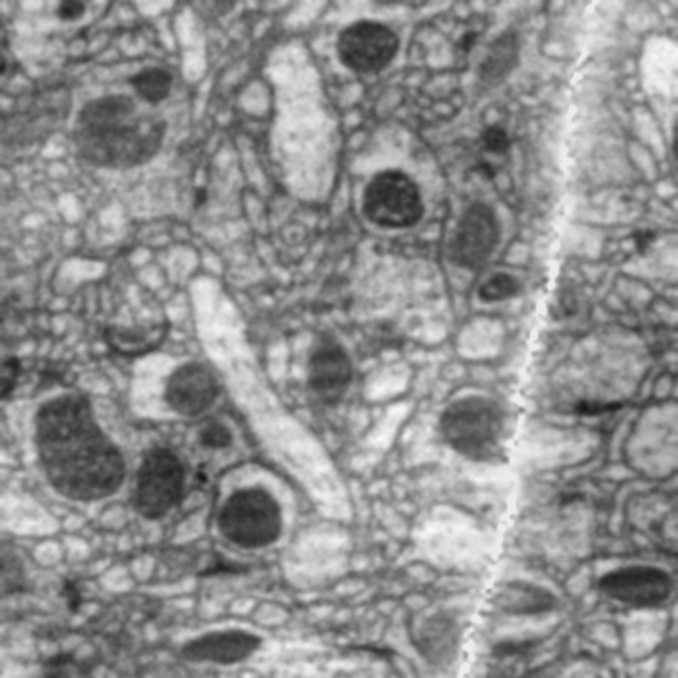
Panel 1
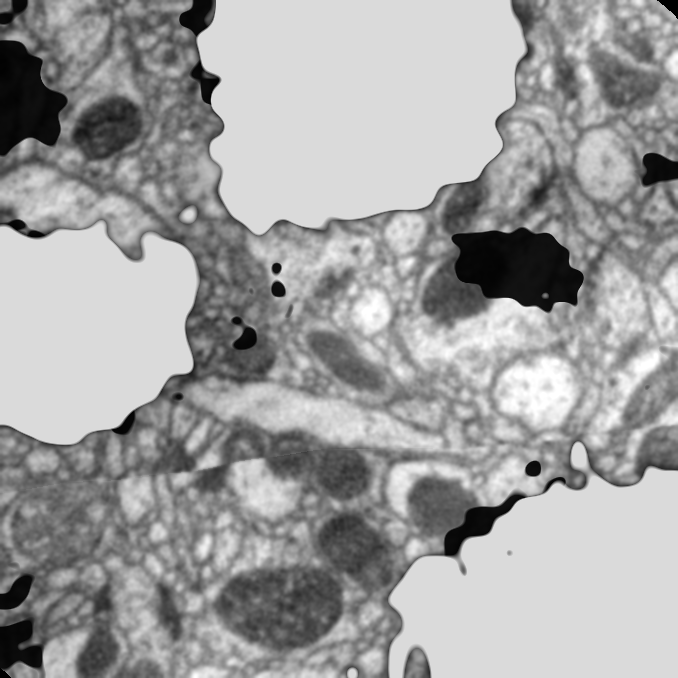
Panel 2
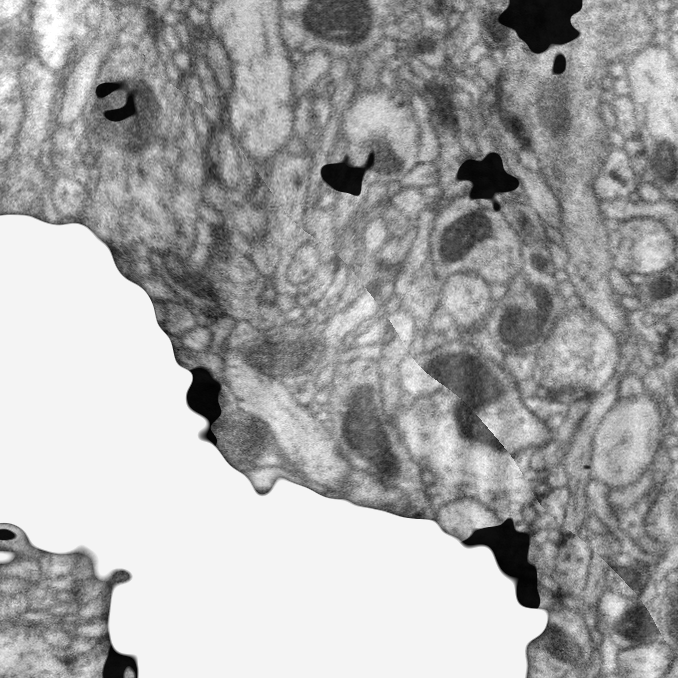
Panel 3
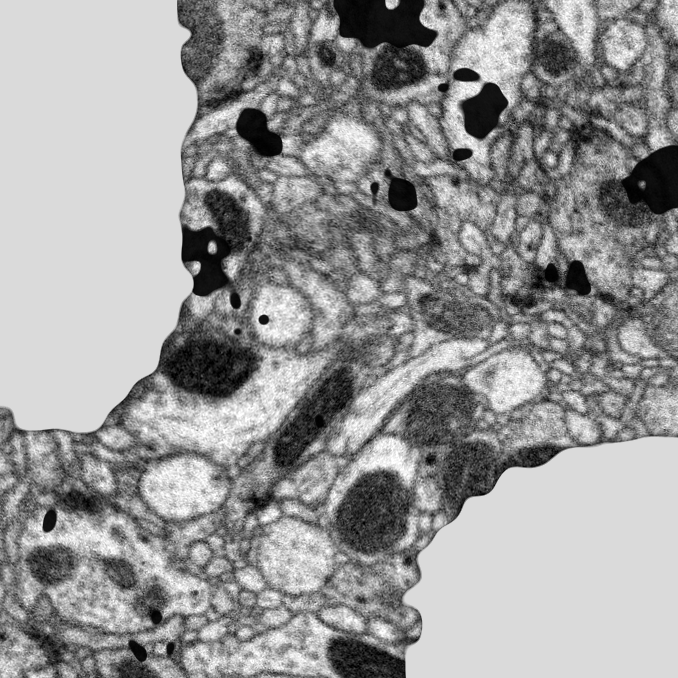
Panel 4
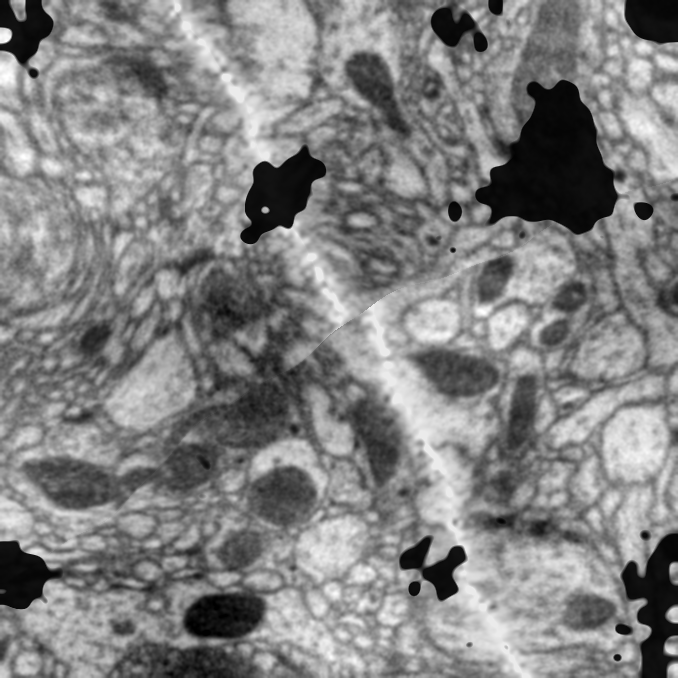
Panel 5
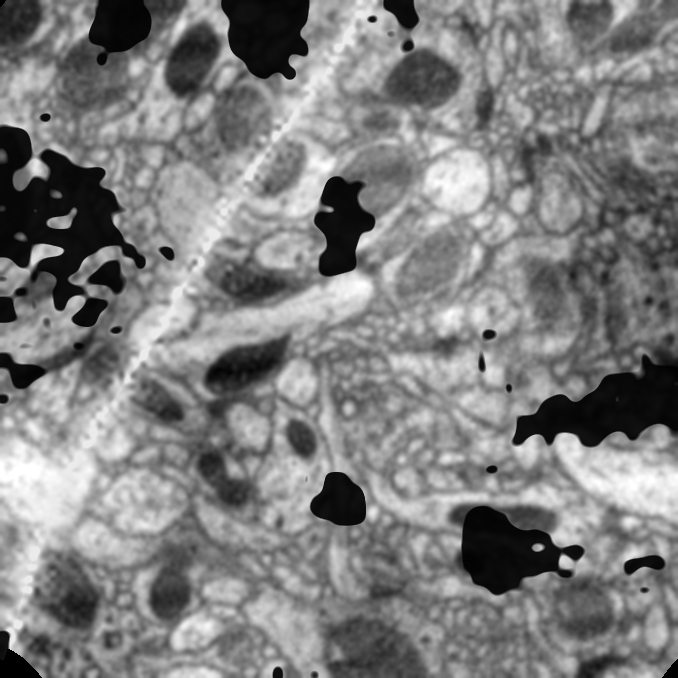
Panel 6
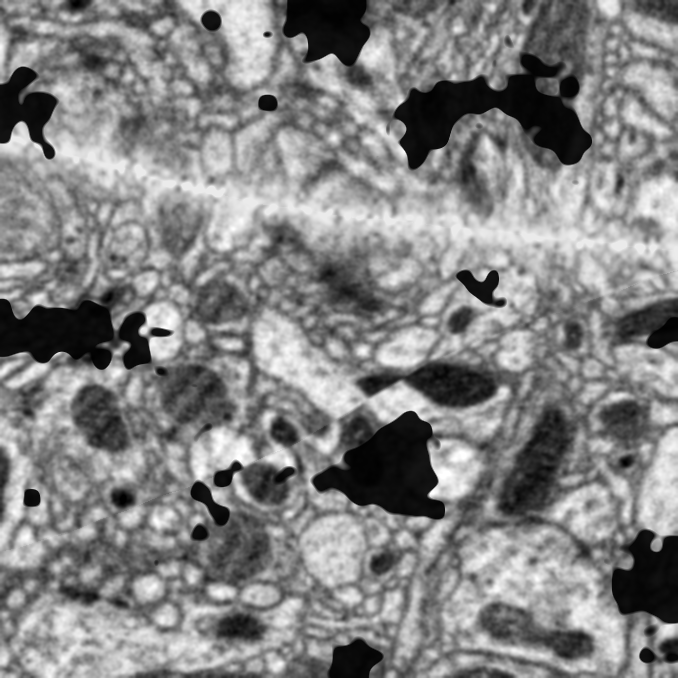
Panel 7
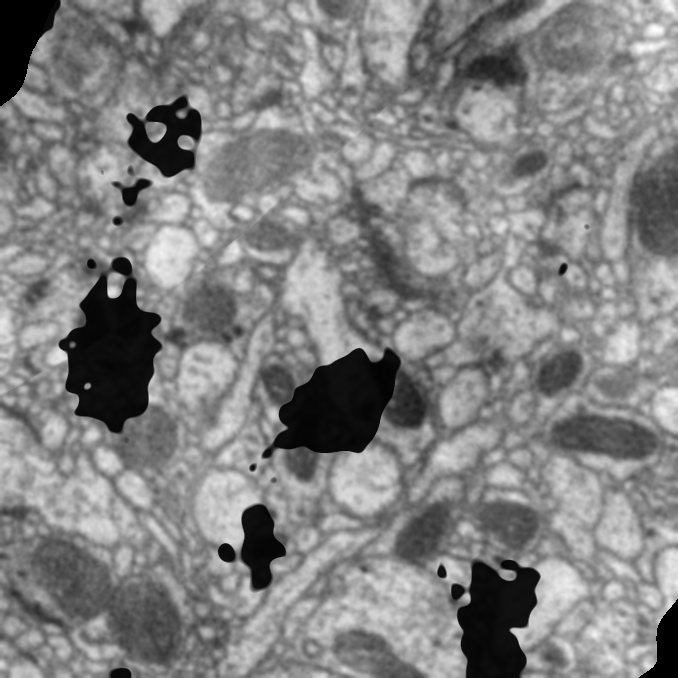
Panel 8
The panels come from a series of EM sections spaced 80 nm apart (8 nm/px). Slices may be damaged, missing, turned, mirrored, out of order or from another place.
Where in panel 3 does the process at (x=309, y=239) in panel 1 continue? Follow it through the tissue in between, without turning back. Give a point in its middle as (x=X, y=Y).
(x=286, y=188)

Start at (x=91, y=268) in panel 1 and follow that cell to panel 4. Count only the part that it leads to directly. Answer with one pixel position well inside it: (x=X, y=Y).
(x=634, y=342)

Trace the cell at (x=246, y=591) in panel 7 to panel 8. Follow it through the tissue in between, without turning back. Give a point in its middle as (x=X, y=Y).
(x=132, y=487)

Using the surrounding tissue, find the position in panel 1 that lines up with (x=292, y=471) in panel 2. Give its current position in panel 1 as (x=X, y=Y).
(x=179, y=397)

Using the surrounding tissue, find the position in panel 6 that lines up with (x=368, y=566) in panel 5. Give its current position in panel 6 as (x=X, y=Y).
(x=148, y=227)

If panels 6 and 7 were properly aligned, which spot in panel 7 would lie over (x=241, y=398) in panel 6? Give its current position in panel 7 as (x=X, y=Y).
(x=494, y=368)

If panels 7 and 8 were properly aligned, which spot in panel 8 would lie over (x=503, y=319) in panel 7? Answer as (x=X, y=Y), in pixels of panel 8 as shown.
(x=509, y=355)

